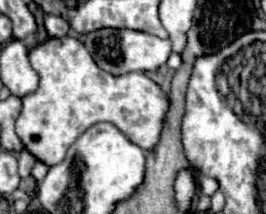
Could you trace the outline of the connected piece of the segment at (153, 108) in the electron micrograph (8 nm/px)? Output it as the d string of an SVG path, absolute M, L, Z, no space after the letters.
M72 36L50 38L32 48L28 56L32 68L40 74L40 86L34 94L22 98L16 134L24 148L40 162L48 166L62 162L68 146L96 122L112 122L144 150L156 146L168 110L168 96L146 74L106 74L106 70L94 62L86 46Z

